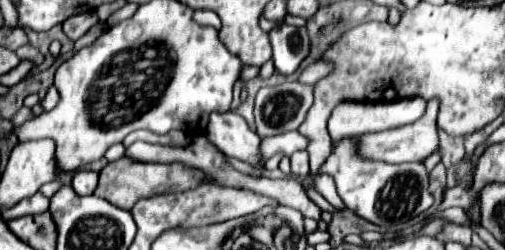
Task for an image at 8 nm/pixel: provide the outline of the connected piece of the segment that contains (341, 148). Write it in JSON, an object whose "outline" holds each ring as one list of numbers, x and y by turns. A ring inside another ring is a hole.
{"outline":[[354,137,336,141,330,157,324,161,318,173,330,175,334,179,338,195,352,213,386,229,400,227,408,219,424,213,434,201,428,193,428,171,422,163,392,165,364,159,358,155,358,141,354,141]]}

